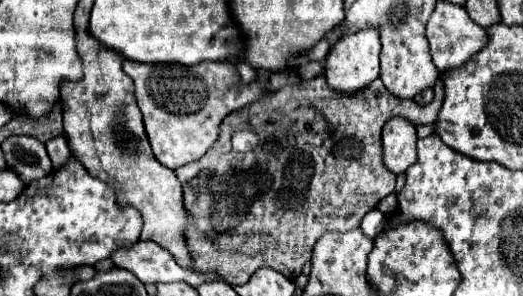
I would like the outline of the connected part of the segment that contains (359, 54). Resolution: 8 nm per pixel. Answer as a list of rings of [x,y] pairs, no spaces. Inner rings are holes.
[[[364,29],[354,35],[344,35],[336,45],[332,45],[326,57],[324,77],[328,87],[342,95],[356,95],[364,91],[372,83],[372,79],[376,79],[380,73],[378,55],[380,55],[380,41],[376,29]]]

